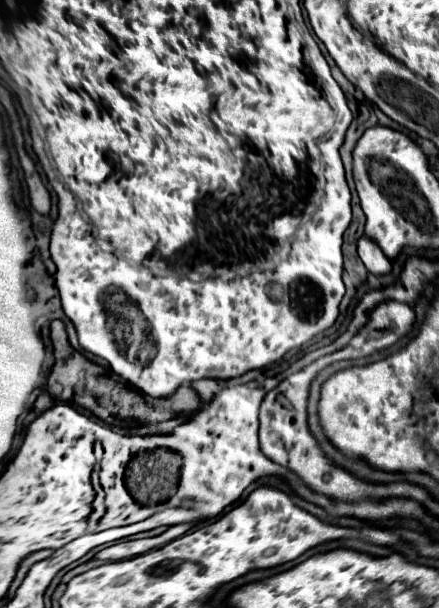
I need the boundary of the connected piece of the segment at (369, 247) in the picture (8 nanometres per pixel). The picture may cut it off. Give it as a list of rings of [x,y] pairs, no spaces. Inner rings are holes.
[[[362,236],[358,240],[358,256],[362,258],[364,266],[368,268],[368,272],[372,272],[374,276],[386,276],[392,272],[392,264],[390,260],[382,254],[382,250],[370,242],[366,236]]]

